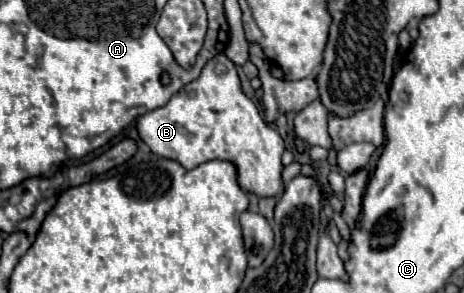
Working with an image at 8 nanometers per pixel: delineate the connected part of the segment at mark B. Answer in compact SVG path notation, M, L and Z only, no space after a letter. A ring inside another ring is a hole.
M225 52L211 58L199 78L173 94L163 108L139 116L137 132L153 154L177 160L187 170L215 158L231 160L237 166L243 190L257 196L275 196L285 188L281 180L283 138L265 124L257 106L243 94L237 68Z

